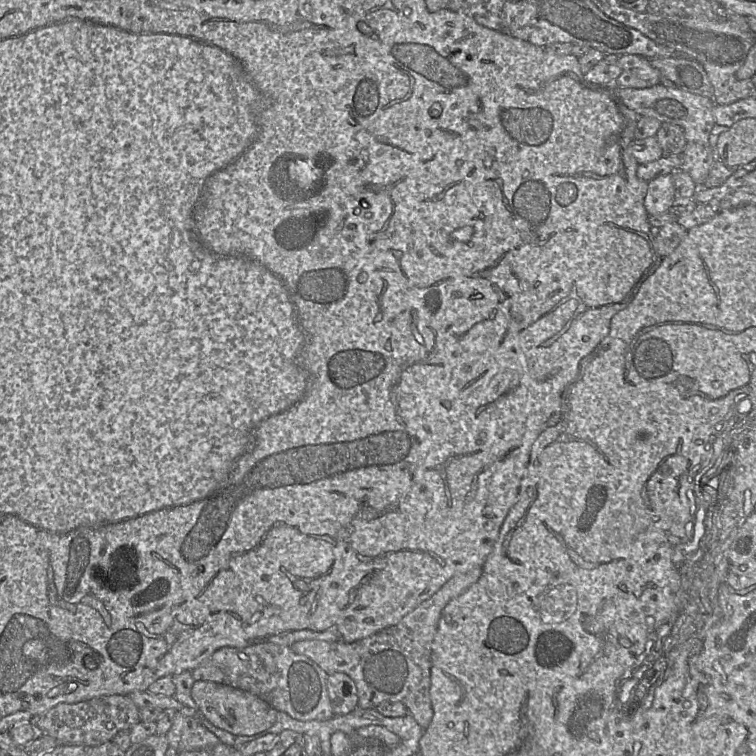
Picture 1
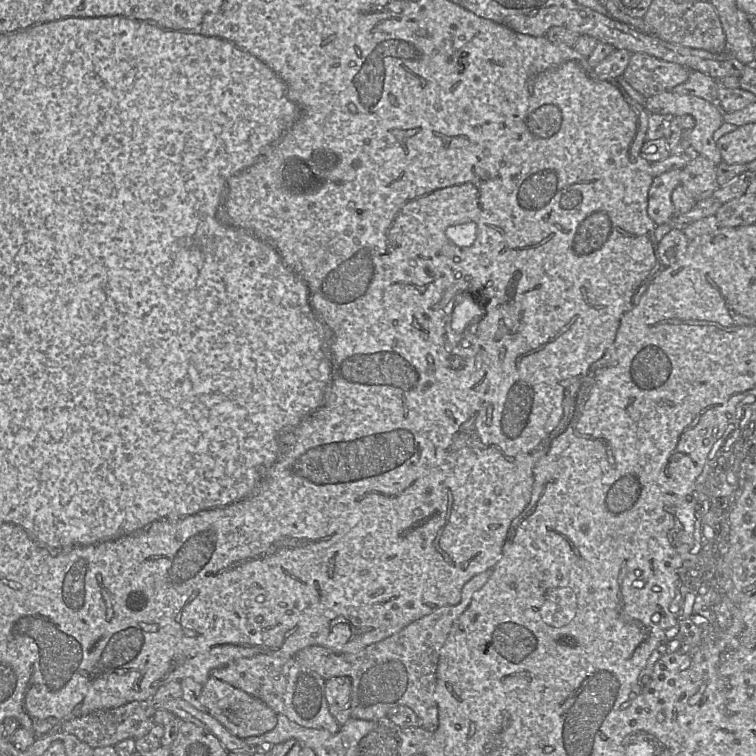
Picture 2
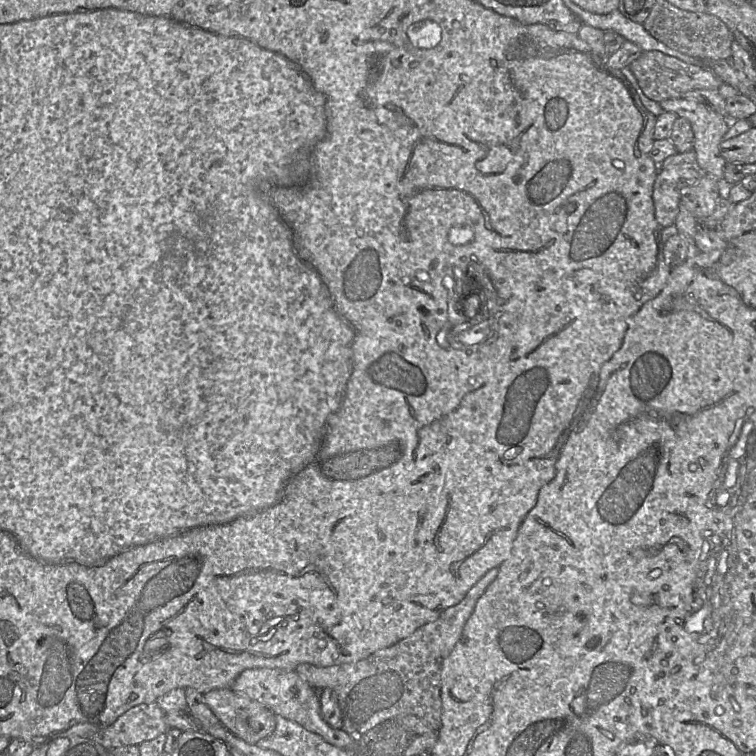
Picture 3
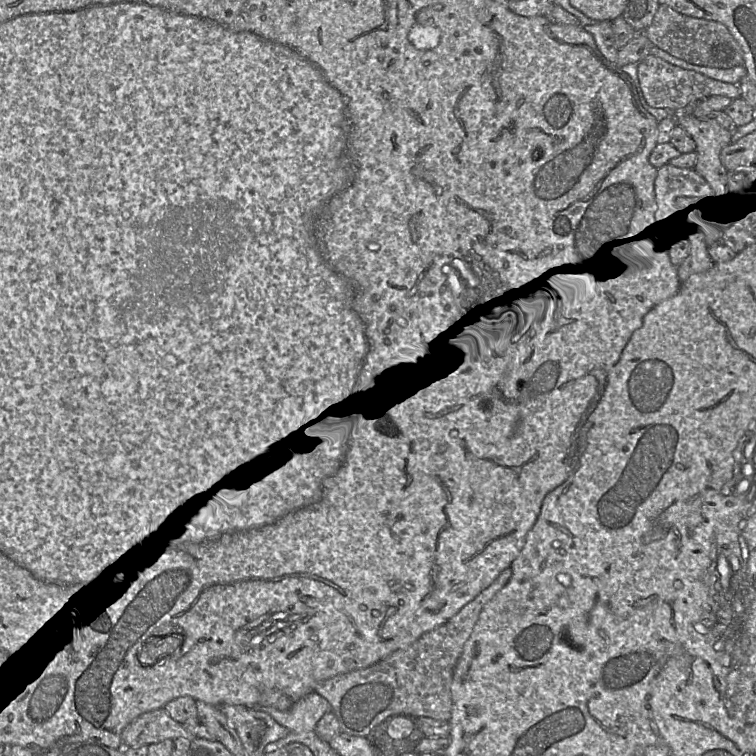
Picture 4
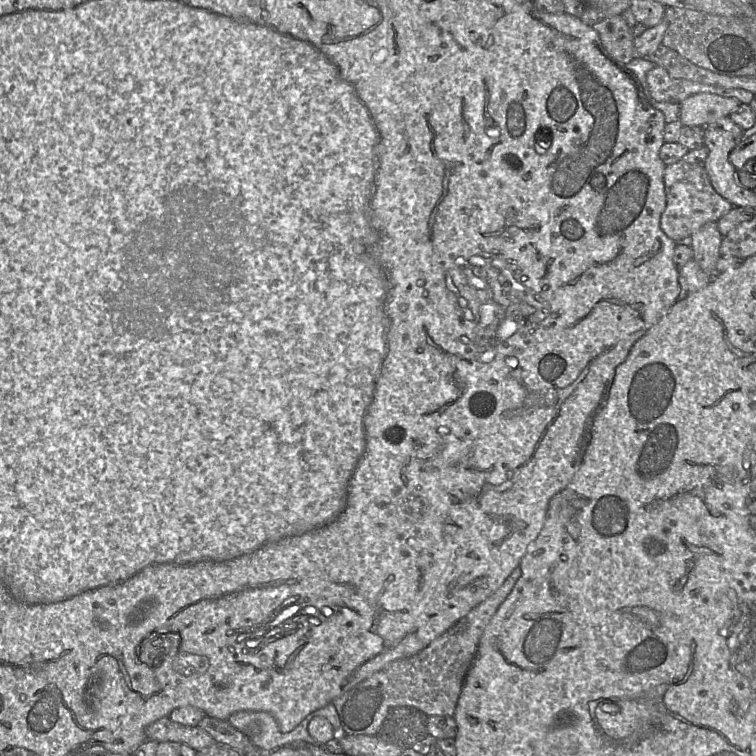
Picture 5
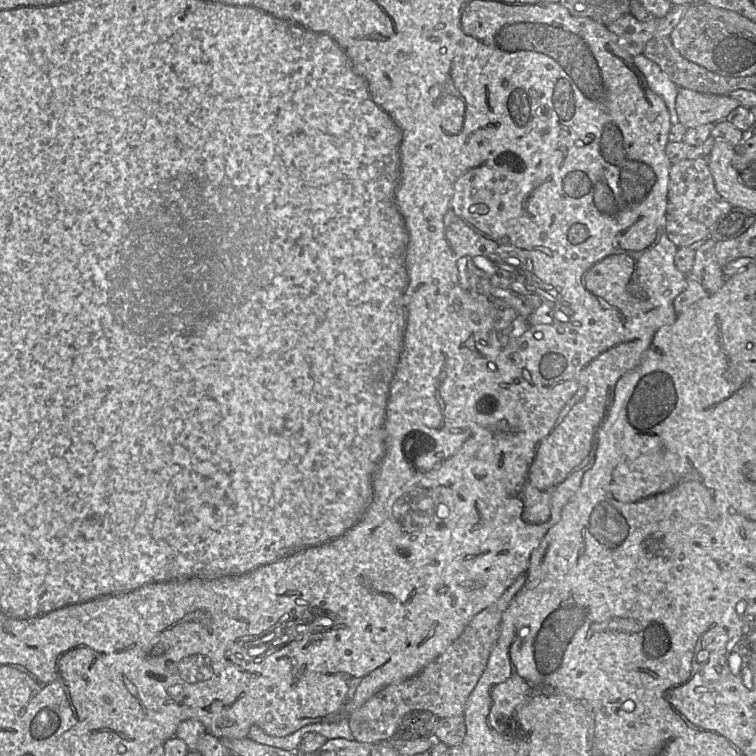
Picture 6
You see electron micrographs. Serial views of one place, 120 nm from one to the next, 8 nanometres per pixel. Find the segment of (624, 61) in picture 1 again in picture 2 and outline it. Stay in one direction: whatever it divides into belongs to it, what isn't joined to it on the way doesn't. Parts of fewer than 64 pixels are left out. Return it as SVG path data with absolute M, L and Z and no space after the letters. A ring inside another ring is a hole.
M633 53L623 78L645 98L673 91L687 81L690 69L646 53Z

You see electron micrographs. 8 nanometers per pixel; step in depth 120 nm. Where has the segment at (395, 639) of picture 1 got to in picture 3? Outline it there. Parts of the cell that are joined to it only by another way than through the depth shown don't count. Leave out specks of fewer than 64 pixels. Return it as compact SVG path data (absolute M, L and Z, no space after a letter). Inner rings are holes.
M499 567L490 569L456 605L446 608L437 619L418 628L409 637L378 650L365 659L327 667L302 663L296 671L316 690L331 688L337 695L343 726L352 736L360 736L376 725L403 715L415 715L438 732L441 727L441 669L460 639L478 599L494 582Z

